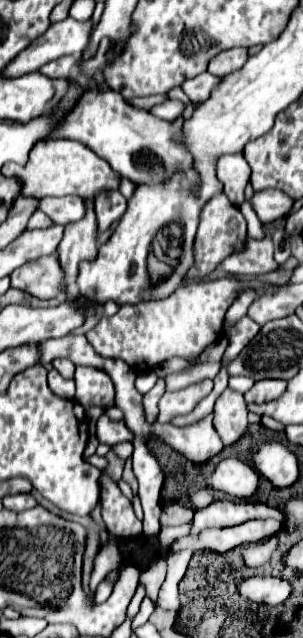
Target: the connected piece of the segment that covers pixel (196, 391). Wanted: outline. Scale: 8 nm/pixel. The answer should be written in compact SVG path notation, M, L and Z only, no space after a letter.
M205 379L205 381L189 385L185 389L166 392L158 404L157 421L159 423L171 423L173 417L187 415L205 395L209 395L211 389L213 389L213 381Z

